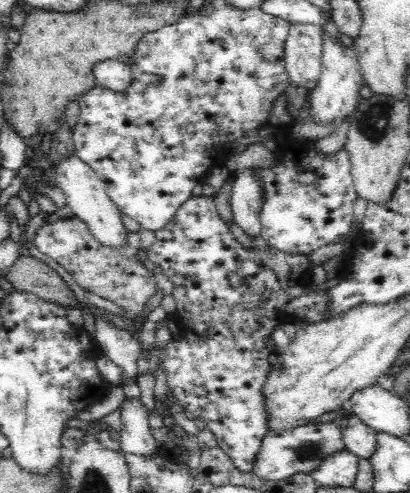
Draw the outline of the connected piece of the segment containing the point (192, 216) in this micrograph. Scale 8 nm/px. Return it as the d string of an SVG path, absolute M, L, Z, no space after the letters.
M192 196L178 208L173 216L172 220L168 222L164 228L155 230L156 240L150 246L148 251L148 257L152 263L158 265L162 269L163 273L170 278L172 284L176 287L172 292L172 296L176 301L176 311L171 315L174 322L182 325L176 333L176 339L166 344L164 350L160 354L161 367L167 378L167 385L170 393L174 395L174 398L179 401L179 406L186 409L196 416L196 420L199 418L205 422L208 430L214 433L219 447L232 459L234 467L239 471L253 473L253 462L255 461L256 454L259 453L260 445L262 444L262 437L265 432L268 431L268 413L265 406L265 397L263 394L262 386L268 378L268 372L271 368L269 363L270 352L273 350L267 348L267 339L272 337L272 334L285 323L298 322L301 325L308 323L320 323L324 321L326 312L332 305L331 298L329 298L328 290L322 290L320 292L312 292L311 287L313 281L311 280L313 264L309 260L307 254L290 254L277 251L270 247L266 250L260 250L252 247L246 249L236 238L232 235L228 223L222 220L218 209L216 209L215 202L212 196Z

